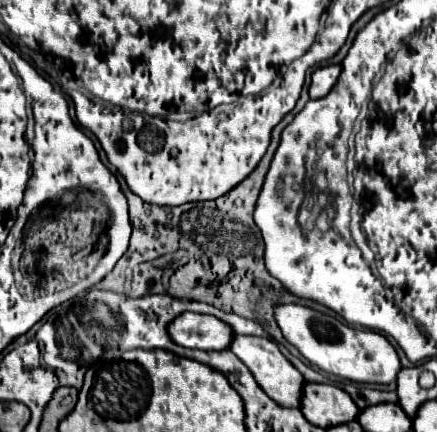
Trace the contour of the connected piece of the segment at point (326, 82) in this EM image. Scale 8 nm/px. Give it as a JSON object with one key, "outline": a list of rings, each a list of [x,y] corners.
{"outline":[[[327,65],[327,67],[317,69],[311,77],[311,87],[309,87],[311,99],[325,97],[331,91],[331,87],[337,83],[341,69],[343,69],[341,65]]]}

